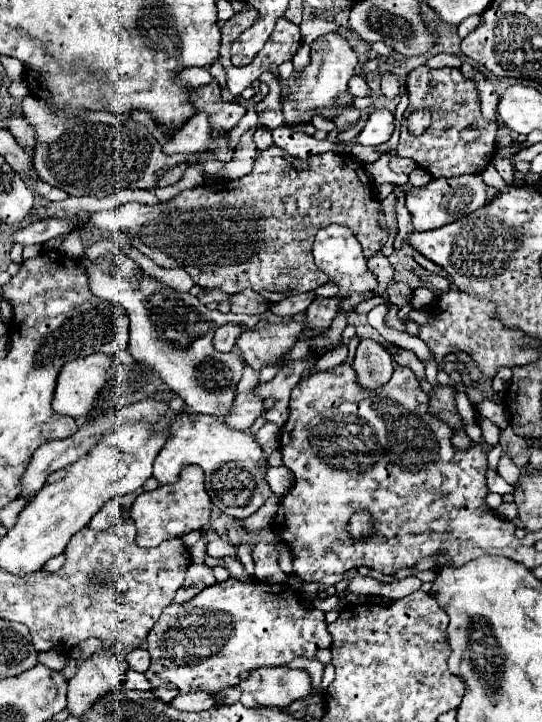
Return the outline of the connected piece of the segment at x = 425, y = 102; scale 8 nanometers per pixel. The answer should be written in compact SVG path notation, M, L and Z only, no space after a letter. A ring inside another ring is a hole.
M418 66L412 70L406 78L406 90L408 90L408 110L404 114L404 122L400 128L400 142L396 146L396 156L406 156L418 162L420 168L430 172L434 178L454 178L462 174L478 174L482 172L494 156L496 148L496 122L488 122L480 114L480 96L474 80L464 78L464 74L458 68L438 68L432 70L428 66ZM426 108L432 112L432 124L430 128L414 136L406 128L406 118L418 110ZM464 128L476 128L478 138L474 142L464 142L460 138L460 132Z

